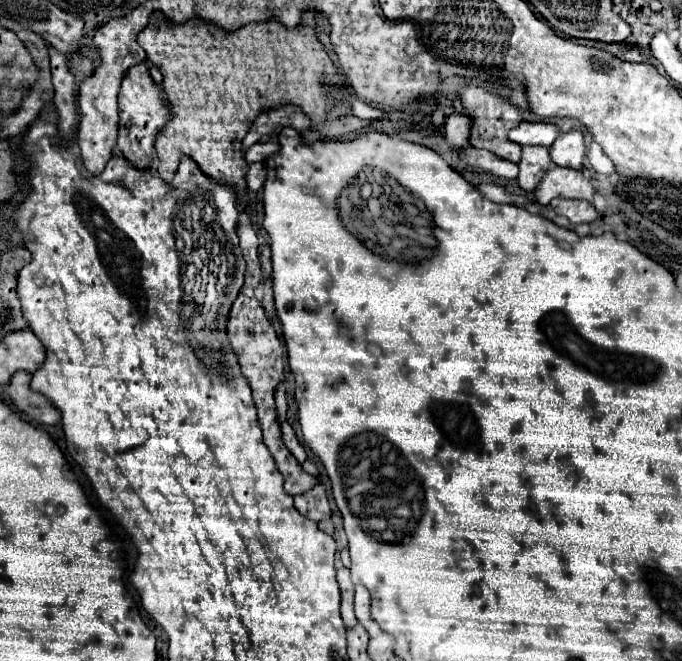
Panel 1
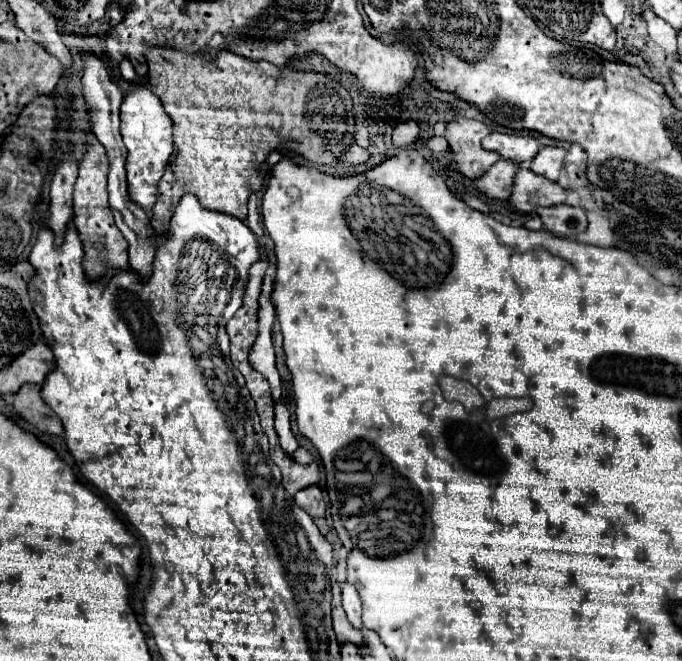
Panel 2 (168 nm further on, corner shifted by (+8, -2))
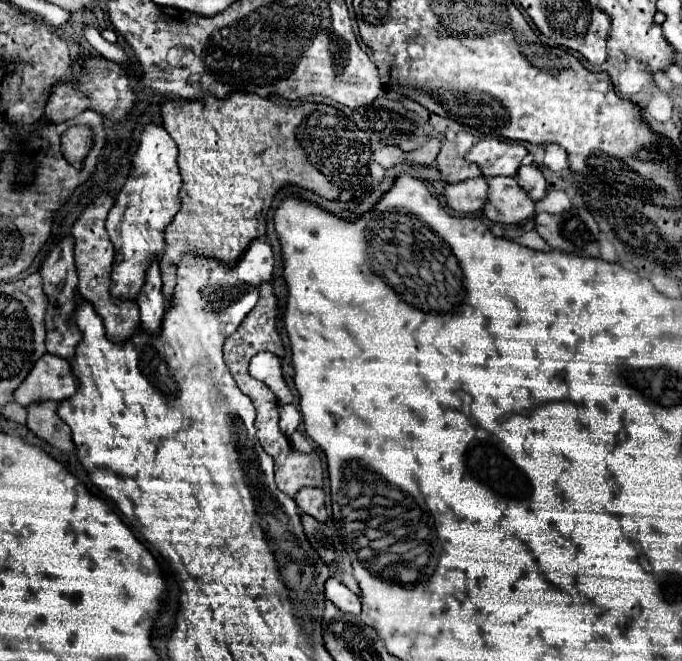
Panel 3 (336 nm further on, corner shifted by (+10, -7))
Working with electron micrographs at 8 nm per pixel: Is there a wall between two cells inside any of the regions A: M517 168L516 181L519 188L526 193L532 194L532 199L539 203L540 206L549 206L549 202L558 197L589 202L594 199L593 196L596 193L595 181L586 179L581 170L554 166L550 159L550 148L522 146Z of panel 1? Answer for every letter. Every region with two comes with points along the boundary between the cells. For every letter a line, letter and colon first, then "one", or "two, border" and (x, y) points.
A: two, border (553, 166), (542, 175), (532, 194)

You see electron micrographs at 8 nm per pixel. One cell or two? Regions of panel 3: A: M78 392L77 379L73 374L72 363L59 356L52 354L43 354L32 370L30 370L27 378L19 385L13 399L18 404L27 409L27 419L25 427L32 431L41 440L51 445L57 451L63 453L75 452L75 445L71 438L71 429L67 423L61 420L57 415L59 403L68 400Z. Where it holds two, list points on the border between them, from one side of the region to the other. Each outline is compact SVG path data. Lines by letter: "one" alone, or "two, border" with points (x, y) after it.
A: two, border (60, 402), (45, 400), (31, 403), (27, 408)

